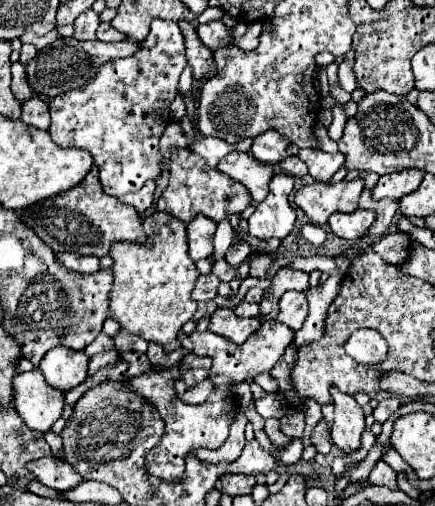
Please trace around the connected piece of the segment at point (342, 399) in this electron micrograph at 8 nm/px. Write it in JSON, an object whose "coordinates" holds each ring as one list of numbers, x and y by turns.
{"coordinates":[[331,389,333,405,335,405,335,421,331,439,343,453,351,453,361,449,361,435,365,431,365,415,361,405,351,397,337,389]]}

